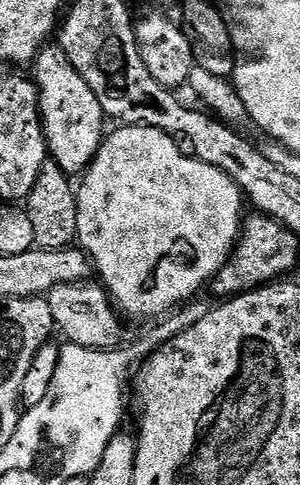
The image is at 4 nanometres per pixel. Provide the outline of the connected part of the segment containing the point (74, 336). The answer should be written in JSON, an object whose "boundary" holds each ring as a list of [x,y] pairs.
{"boundary":[[[87,280],[64,284],[51,290],[48,301],[52,308],[52,320],[57,333],[62,333],[67,343],[97,350],[117,350],[127,341],[123,315],[116,309],[105,289],[98,284],[93,286],[92,283],[93,281]]]}

